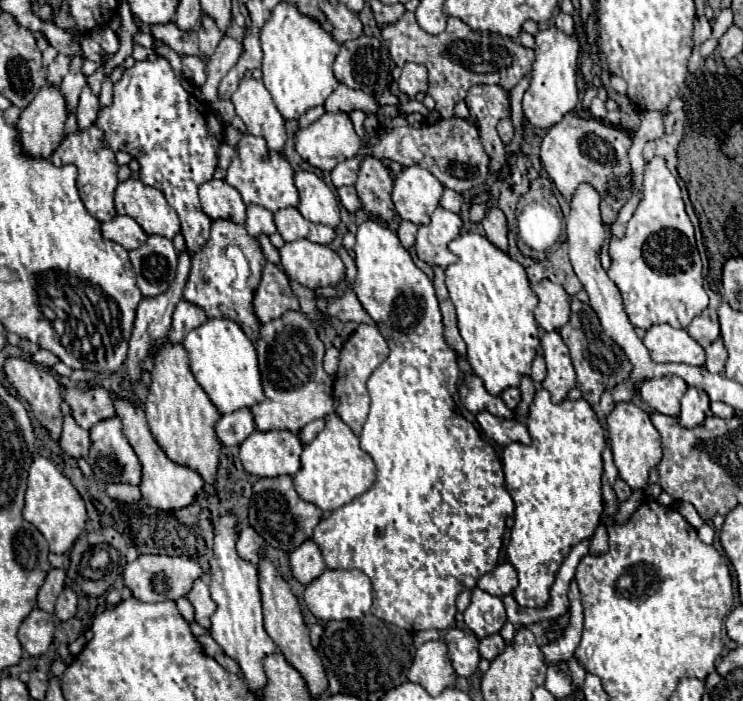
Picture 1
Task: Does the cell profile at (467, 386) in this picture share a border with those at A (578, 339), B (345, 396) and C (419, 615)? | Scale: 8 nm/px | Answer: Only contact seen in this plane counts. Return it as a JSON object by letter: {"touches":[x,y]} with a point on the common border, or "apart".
{"A":"apart","B":"apart","C":{"touches":[457,393]}}

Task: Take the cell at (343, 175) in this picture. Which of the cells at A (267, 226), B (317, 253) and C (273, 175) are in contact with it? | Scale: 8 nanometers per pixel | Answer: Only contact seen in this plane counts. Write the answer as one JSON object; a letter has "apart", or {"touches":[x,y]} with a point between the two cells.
{"A":"apart","B":"apart","C":"apart"}

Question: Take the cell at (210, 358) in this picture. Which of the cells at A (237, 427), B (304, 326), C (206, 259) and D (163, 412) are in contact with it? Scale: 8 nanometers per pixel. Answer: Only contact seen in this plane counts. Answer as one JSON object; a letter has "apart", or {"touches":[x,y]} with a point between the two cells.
{"A":{"touches":[236,410]},"B":{"touches":[260,375]},"C":{"touches":[237,324]},"D":{"touches":[198,382]}}

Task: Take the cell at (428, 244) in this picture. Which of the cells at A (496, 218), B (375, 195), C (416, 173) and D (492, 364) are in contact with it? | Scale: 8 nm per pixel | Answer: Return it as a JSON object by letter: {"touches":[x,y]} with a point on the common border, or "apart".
{"A":"apart","B":"apart","C":{"touches":[430,218]},"D":{"touches":[452,252]}}

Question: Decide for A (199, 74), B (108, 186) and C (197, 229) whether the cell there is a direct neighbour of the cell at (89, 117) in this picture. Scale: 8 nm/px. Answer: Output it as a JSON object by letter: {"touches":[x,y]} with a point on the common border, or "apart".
{"A":"apart","B":{"touches":[86,128]},"C":{"touches":[97,115]}}

